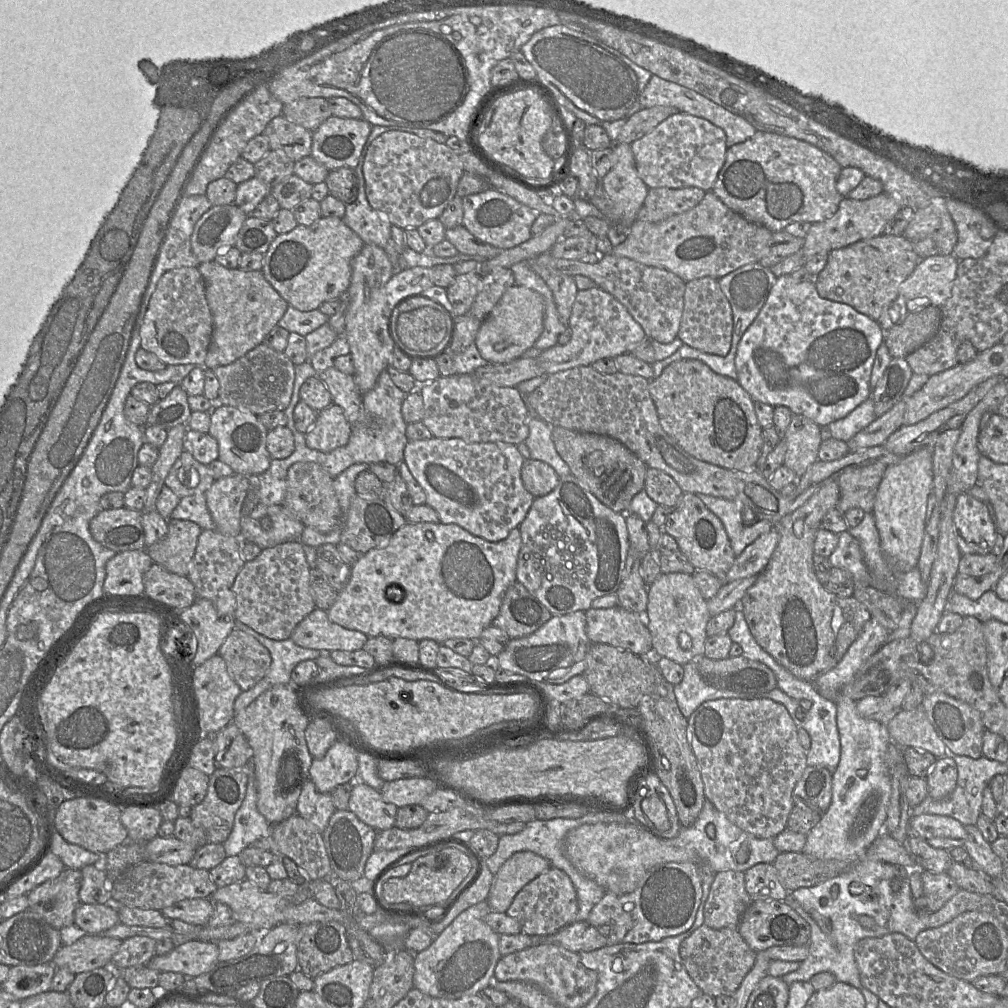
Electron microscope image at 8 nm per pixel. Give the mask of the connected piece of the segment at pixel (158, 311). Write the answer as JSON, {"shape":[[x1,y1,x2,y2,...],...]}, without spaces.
{"shape":[[197,267,166,272,157,283,140,328,140,348,153,353,166,365,204,366,212,333,212,315,206,300,204,279]]}

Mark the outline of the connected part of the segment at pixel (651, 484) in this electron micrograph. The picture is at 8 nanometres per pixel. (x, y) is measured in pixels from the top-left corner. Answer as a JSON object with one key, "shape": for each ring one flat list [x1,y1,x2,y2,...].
{"shape":[[647,468,644,491,657,504,667,507,674,507,681,498,683,492,679,485,667,473]]}

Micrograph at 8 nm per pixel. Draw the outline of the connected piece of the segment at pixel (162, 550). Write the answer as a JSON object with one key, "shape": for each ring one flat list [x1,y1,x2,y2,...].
{"shape":[[170,519,166,536,145,549,154,563,171,573,188,576,201,531,193,521]]}

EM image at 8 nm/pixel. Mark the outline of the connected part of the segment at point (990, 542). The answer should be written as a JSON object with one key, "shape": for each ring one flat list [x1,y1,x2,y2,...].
{"shape":[[968,492,958,495,953,522,956,528,958,547,962,555,986,555,992,552,999,532,991,517,989,503,979,501]]}

